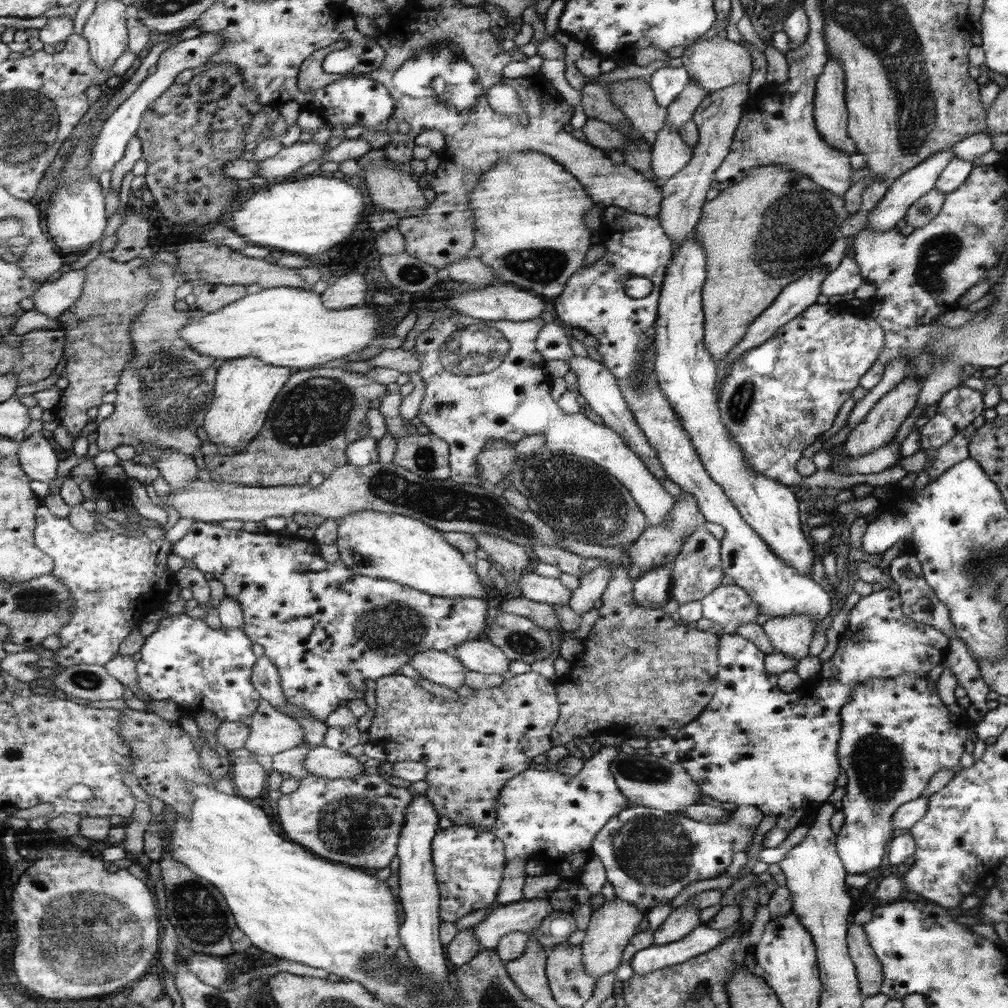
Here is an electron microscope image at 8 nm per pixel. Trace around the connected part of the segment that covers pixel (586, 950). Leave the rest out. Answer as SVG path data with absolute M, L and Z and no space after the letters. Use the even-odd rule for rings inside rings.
M620 898L612 902L605 901L600 908L593 911L581 947L587 973L590 973L596 982L603 974L612 972L620 966L622 952L628 946L630 938L638 932L638 924L642 922L644 914L646 910L637 908L634 904L628 904L626 900L620 900Z

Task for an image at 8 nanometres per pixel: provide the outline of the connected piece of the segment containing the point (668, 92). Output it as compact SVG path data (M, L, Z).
M684 66L663 67L652 72L649 85L655 94L656 102L666 108L677 94L688 84L691 76Z

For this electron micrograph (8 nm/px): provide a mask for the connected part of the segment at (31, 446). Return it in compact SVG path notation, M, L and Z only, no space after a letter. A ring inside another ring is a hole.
M41 432L33 433L30 437L18 440L19 460L25 472L34 480L49 484L49 494L55 486L53 481L57 478L58 456L50 442Z

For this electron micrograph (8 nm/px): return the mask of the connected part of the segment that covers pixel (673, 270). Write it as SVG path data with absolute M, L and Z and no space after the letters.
M691 232L691 236L674 249L662 282L662 316L657 316L653 326L653 374L685 426L686 434L701 457L706 472L721 485L744 519L783 559L797 571L811 576L812 542L806 540L800 526L800 502L796 498L796 490L792 492L788 485L747 467L743 450L722 422L717 392L718 364L704 341L705 319L701 292L707 279L705 249L697 243L695 234Z

